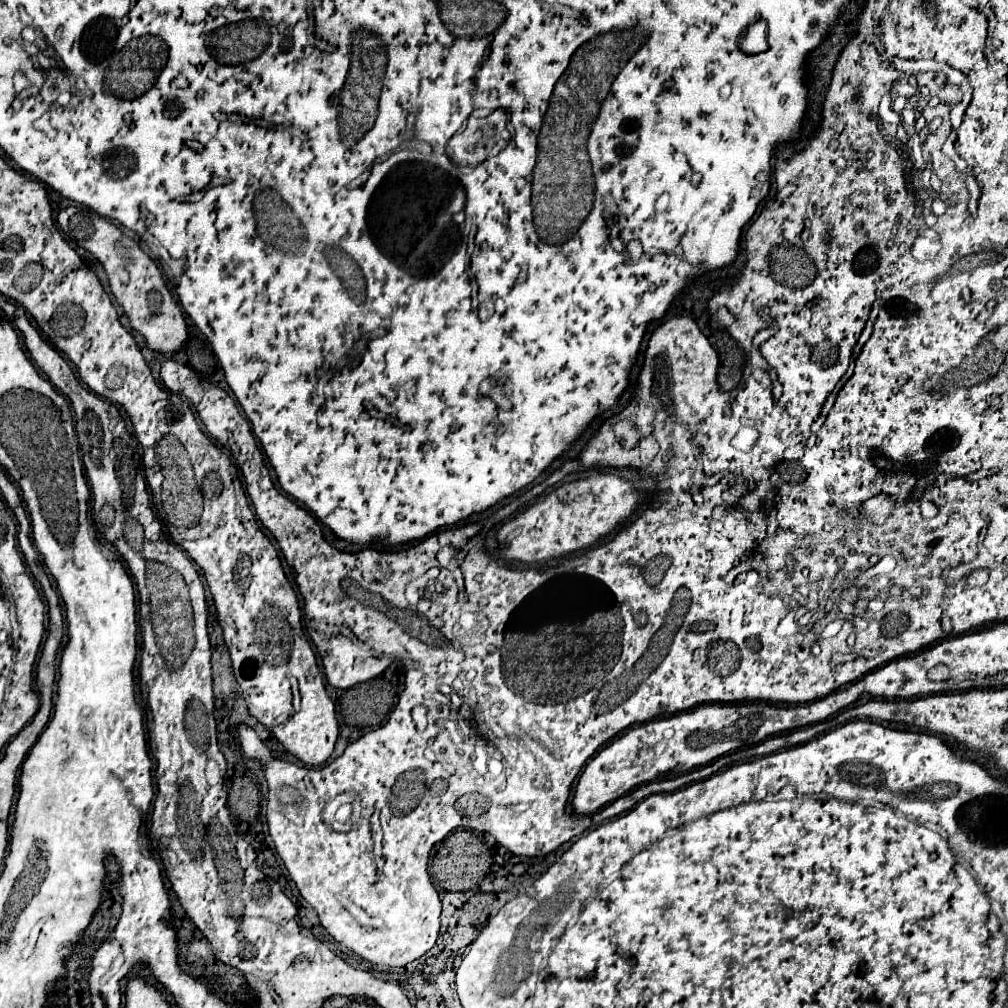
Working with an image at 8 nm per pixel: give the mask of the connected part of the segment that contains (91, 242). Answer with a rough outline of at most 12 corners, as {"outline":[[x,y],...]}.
{"outline":[[85,207],[61,209],[67,239],[101,261],[147,347],[187,343],[183,311],[139,243]]}

